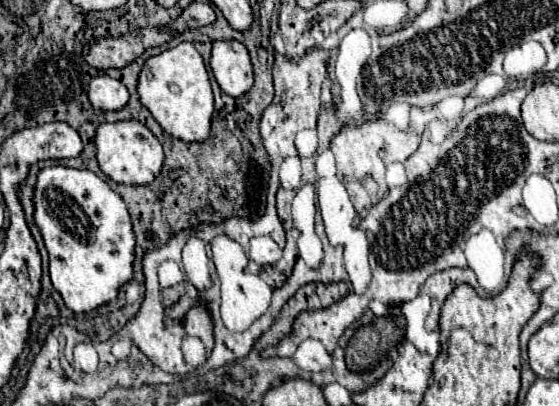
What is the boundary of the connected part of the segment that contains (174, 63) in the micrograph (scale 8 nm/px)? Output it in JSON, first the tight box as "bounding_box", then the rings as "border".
{"bounding_box":[138,43,214,141],"border":[[[180,43],[146,59],[138,75],[138,97],[168,135],[182,141],[204,141],[208,137],[214,97],[204,61],[192,43]]]}

